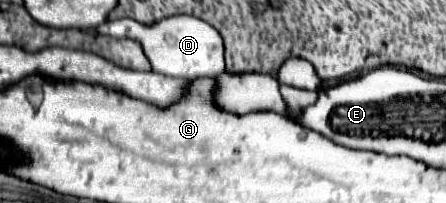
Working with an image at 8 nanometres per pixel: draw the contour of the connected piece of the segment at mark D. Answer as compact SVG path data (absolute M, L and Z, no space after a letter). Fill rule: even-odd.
M170 16L156 24L140 24L132 18L120 18L112 22L104 22L96 29L98 34L108 34L112 38L132 38L134 42L140 42L146 58L152 64L152 70L164 76L174 78L186 78L196 80L204 76L218 76L224 72L224 44L220 34L204 20L194 16Z

